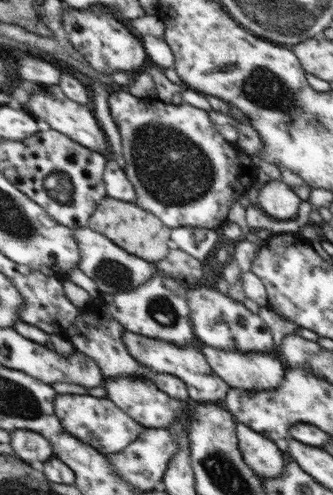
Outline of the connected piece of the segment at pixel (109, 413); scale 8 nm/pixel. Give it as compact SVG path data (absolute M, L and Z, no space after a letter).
M57 394L58 416L62 416L62 424L66 424L68 432L74 432L78 440L96 448L103 455L117 453L124 450L129 444L144 432L145 426L138 424L130 416L126 416L110 399L98 398L92 395Z

